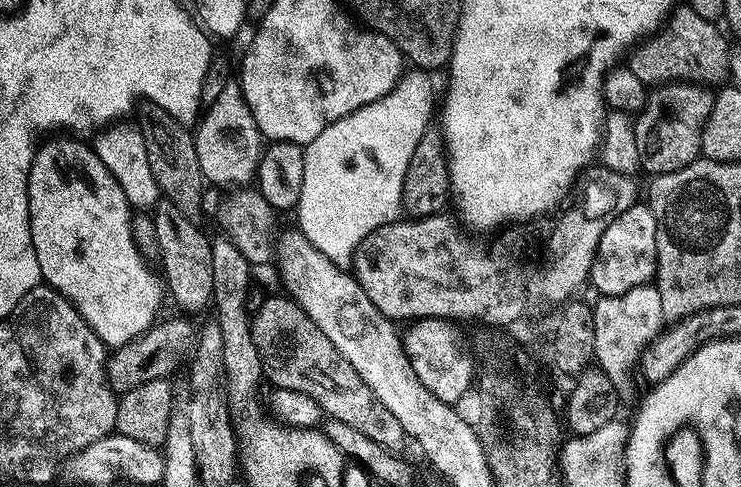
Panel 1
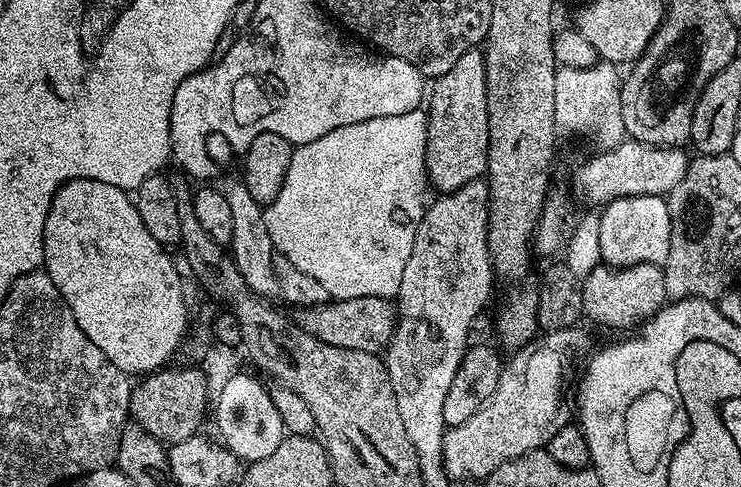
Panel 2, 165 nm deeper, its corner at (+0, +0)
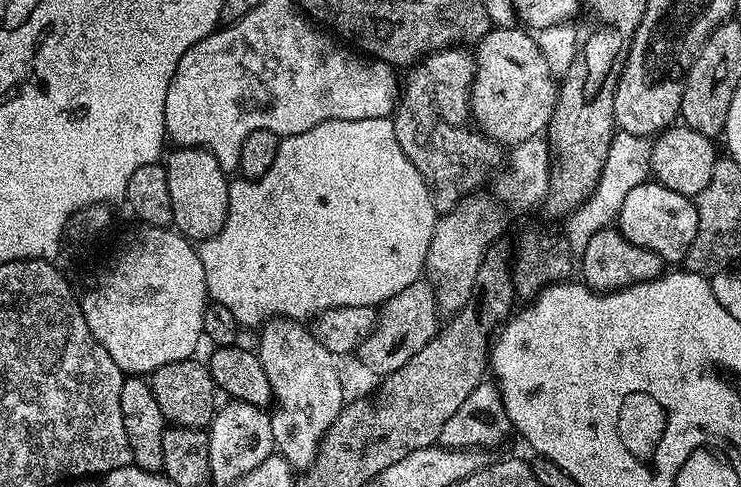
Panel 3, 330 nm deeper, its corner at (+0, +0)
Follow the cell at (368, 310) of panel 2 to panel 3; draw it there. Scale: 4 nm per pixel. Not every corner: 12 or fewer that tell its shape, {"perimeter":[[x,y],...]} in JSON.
{"perimeter":[[427,279],[379,305],[358,357],[376,378],[406,366],[441,327]]}

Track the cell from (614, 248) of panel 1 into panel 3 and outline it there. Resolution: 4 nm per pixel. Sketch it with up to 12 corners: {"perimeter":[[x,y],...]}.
{"perimeter":[[645,182],[618,227],[634,246],[680,262],[698,232],[689,197]]}

